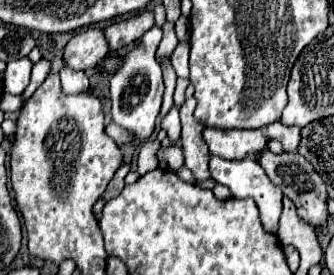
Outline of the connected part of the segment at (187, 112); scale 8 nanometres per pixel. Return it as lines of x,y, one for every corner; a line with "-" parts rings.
194,96
188,98
180,108
181,125
184,128
184,133
181,133
182,144
184,144
182,150
186,156
186,168
192,170
192,174
196,176
196,182
204,182
210,178
210,172
208,172
210,152
202,138
204,125
194,118
194,108
196,108

